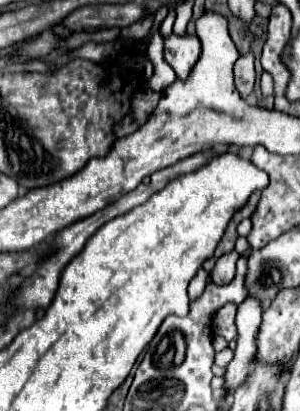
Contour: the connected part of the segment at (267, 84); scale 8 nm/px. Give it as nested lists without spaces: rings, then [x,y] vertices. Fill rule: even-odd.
[[[267,71],[261,73],[261,91],[263,91],[265,107],[273,109],[273,77]]]

